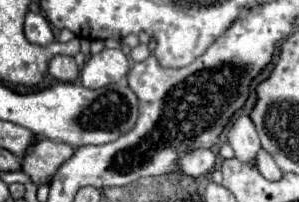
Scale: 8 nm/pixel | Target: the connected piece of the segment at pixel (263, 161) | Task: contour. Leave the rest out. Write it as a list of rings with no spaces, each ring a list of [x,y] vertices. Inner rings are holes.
[[[261,150],[261,152],[257,154],[257,168],[259,168],[259,172],[261,172],[267,180],[271,180],[271,182],[281,180],[281,176],[283,176],[283,172],[281,172],[279,166],[275,164],[275,160],[273,160],[271,156],[267,156],[265,150]]]

